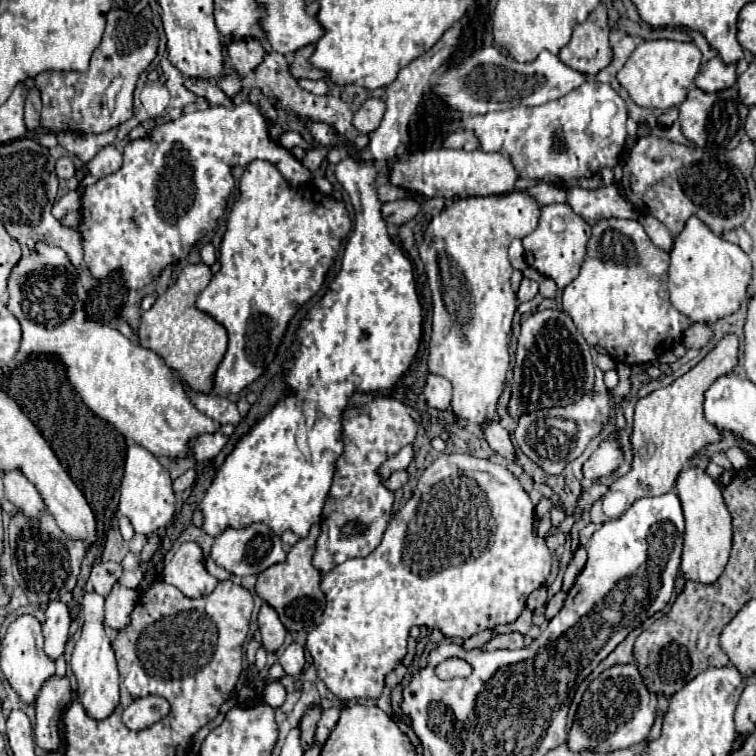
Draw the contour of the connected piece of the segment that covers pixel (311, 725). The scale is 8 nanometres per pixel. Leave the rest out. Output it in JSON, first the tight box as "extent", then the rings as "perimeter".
{"extent":[300,705,322,749],"perimeter":[[[312,705],[302,721],[300,721],[300,729],[302,729],[302,747],[304,749],[310,749],[314,745],[314,733],[316,733],[316,725],[318,725],[318,719],[320,719],[320,713],[322,709],[318,705]]]}

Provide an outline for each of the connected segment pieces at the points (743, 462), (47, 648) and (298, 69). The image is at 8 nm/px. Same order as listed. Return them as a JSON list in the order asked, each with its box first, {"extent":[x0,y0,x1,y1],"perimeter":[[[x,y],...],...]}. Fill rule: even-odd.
[{"extent":[726,447,748,469],"perimeter":[[[730,447],[730,449],[726,449],[726,457],[728,457],[730,463],[734,465],[734,469],[744,469],[744,467],[748,465],[746,455],[744,455],[738,447]]]},{"extent":[42,601,70,661],"perimeter":[[[52,601],[46,609],[46,621],[42,623],[44,635],[44,653],[56,661],[64,653],[64,645],[70,629],[70,613],[68,607],[60,601]]]},{"extent":[290,45,326,79],"perimeter":[[[306,45],[302,49],[298,49],[292,55],[292,63],[290,63],[290,73],[294,73],[296,79],[326,79],[326,75],[310,65],[310,55],[314,51],[314,45]]]}]

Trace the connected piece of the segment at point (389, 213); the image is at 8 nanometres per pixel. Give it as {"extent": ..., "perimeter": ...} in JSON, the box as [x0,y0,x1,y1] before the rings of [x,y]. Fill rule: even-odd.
{"extent":[382,199,418,225],"perimeter":[[[398,199],[382,205],[382,217],[388,225],[404,225],[418,213],[418,201],[414,199]]]}

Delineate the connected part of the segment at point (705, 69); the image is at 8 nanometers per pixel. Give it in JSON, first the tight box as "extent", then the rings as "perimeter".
{"extent":[694,59,736,93],"perimeter":[[[712,59],[706,65],[702,65],[698,77],[694,79],[694,85],[698,89],[706,89],[706,93],[716,93],[718,89],[728,89],[736,83],[736,65],[726,65],[722,59]]]}

